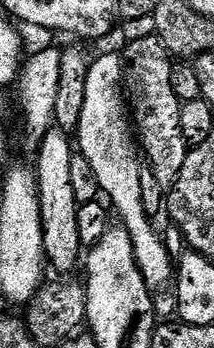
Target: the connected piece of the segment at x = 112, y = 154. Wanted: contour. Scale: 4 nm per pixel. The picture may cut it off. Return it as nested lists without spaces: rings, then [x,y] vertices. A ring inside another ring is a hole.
[[[117,52],[106,53],[103,57],[96,58],[94,62],[92,60],[89,62],[84,83],[83,107],[80,108],[79,125],[76,130],[76,149],[92,171],[97,192],[101,196],[103,193],[114,204],[115,211],[122,216],[121,224],[130,236],[134,258],[138,261],[138,269],[142,272],[146,286],[152,291],[158,291],[164,288],[170,280],[173,282],[176,277],[175,262],[173,259],[171,261],[165,243],[158,241],[158,233],[150,226],[150,221],[146,218],[146,205],[142,202],[142,171],[144,175],[144,169],[140,164],[139,150],[136,148],[136,137],[132,132],[131,122],[128,120],[128,106],[124,100],[122,87],[122,59]]]

